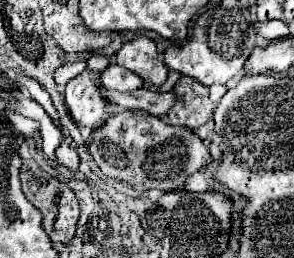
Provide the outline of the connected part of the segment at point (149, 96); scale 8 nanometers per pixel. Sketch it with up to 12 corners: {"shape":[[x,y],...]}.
{"shape":[[101,87],[105,99],[119,107],[155,117],[169,113],[173,91],[139,89],[115,93]]}

